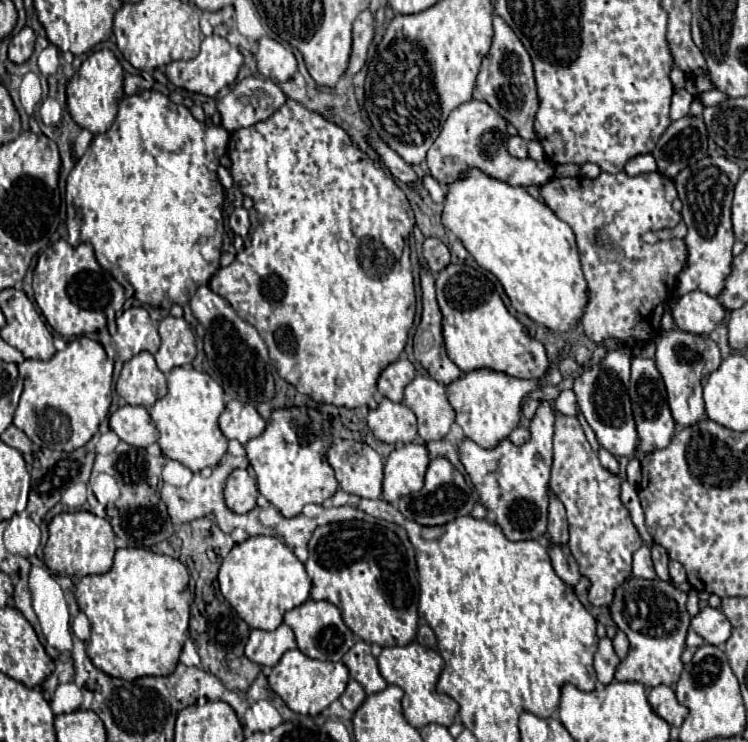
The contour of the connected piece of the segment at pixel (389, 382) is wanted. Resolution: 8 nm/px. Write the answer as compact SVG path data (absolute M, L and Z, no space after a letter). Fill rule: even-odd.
M400 358L392 364L388 364L380 376L378 376L378 392L392 402L402 402L404 388L410 384L416 376L416 370L408 358Z

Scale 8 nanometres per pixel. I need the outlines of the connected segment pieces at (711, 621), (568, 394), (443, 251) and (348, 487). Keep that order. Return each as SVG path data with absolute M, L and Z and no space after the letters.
M706 606L702 608L694 618L692 618L692 628L708 642L708 644L714 644L714 646L722 646L730 632L732 632L732 626L728 624L728 618L712 608L712 606Z
M564 390L564 392L560 392L560 396L558 396L558 400L556 400L554 406L556 406L558 412L562 412L562 414L566 414L566 416L576 416L576 412L578 412L576 396L574 396L572 390Z
M426 238L422 254L424 254L424 258L426 258L428 268L430 268L432 274L438 274L440 270L444 270L450 264L450 250L438 238Z
M336 440L328 450L328 462L344 492L362 498L382 496L384 460L366 442Z

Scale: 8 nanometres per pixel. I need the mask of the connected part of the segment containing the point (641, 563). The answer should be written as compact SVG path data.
M640 546L634 552L634 558L632 558L632 574L634 576L644 576L648 580L656 578L656 572L652 572L652 560L650 560L650 548L648 546Z

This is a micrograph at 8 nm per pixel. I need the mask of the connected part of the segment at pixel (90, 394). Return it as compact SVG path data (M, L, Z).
M86 336L74 338L46 362L24 360L18 366L24 392L14 414L14 426L34 444L50 450L72 452L84 446L108 416L112 402L112 366L114 362L106 356L102 344Z

